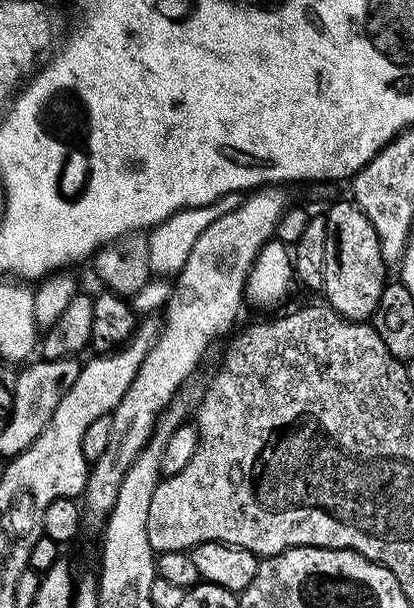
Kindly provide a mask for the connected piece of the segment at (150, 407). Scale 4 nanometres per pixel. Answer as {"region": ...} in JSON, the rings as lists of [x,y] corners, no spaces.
{"region":[[[265,186],[245,195],[237,209],[215,219],[191,247],[190,256],[175,275],[172,293],[162,309],[164,324],[162,320],[151,350],[142,366],[138,366],[134,382],[130,382],[130,390],[126,390],[122,402],[118,402],[112,411],[110,446],[106,446],[106,454],[102,454],[102,458],[91,461],[88,481],[82,493],[83,507],[91,519],[93,516],[100,522],[108,517],[114,498],[118,498],[122,478],[156,431],[160,413],[177,399],[176,391],[195,374],[212,339],[239,314],[240,303],[246,300],[252,264],[269,240],[275,237],[278,218],[282,218],[284,209],[289,207],[290,200],[284,191],[280,186]]]}

